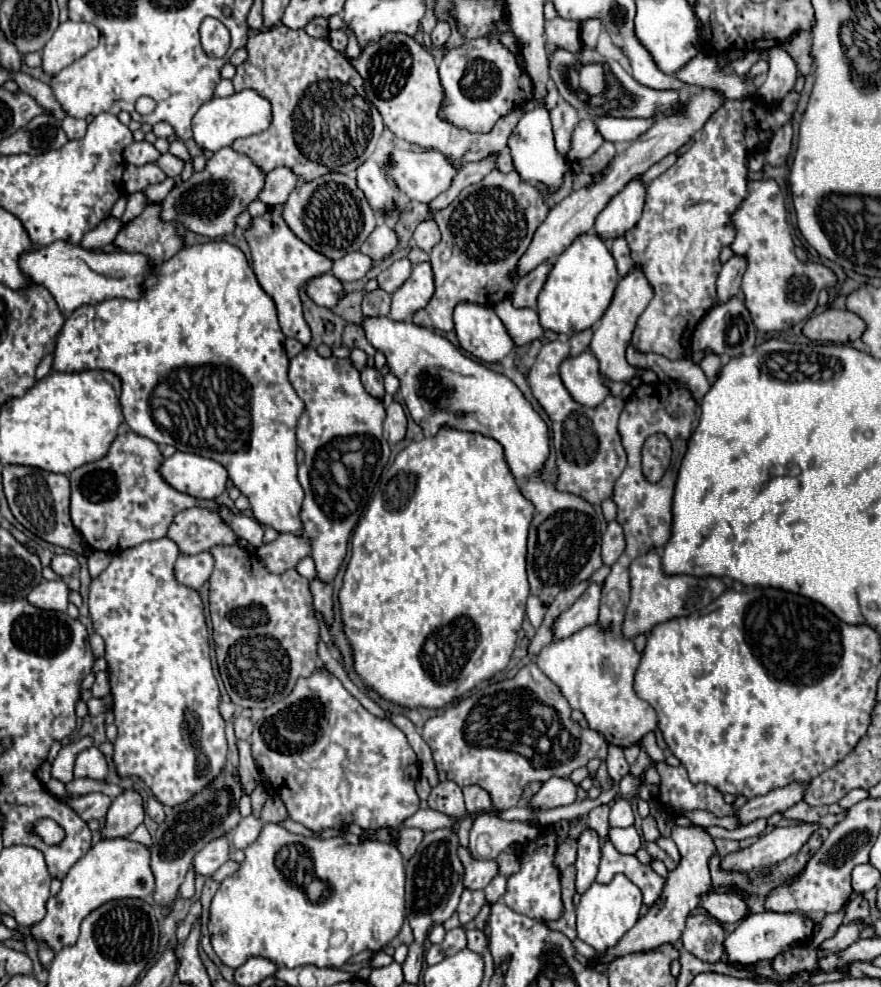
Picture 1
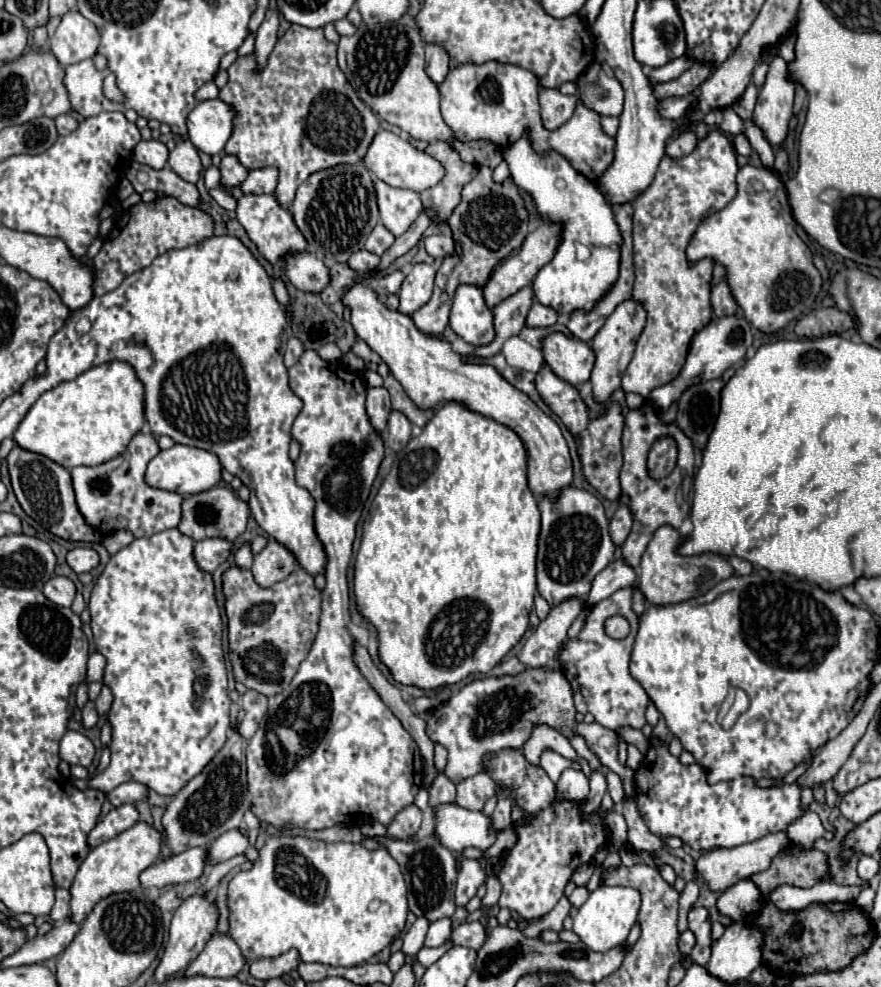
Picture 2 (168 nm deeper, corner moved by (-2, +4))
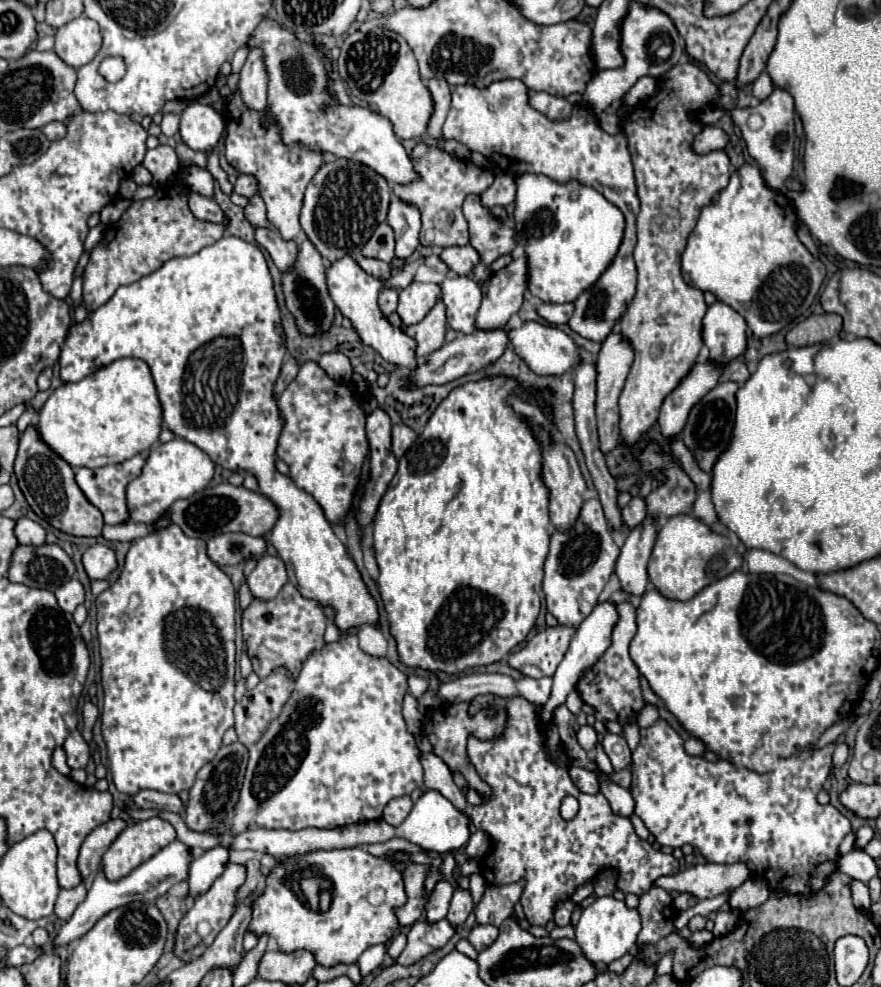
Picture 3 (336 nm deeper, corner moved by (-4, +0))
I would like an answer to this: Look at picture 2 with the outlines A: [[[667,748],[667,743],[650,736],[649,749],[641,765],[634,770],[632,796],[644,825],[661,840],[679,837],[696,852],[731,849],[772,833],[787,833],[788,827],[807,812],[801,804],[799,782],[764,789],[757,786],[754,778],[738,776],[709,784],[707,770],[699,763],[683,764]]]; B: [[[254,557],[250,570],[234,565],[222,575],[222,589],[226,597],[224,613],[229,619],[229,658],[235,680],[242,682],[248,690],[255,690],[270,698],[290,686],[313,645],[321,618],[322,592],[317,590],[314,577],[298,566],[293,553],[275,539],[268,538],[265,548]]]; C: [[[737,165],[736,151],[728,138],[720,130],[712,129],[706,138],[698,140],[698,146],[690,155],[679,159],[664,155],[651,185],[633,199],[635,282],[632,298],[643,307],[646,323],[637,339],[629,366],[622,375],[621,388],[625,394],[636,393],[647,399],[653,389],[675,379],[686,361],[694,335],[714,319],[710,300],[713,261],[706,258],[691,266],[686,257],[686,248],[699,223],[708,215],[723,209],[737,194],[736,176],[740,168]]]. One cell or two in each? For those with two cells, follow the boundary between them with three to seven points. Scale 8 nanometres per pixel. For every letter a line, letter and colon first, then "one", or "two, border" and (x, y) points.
A: one
B: two, border (298, 567), (284, 579), (268, 587), (260, 586), (252, 577), (250, 569)
C: one

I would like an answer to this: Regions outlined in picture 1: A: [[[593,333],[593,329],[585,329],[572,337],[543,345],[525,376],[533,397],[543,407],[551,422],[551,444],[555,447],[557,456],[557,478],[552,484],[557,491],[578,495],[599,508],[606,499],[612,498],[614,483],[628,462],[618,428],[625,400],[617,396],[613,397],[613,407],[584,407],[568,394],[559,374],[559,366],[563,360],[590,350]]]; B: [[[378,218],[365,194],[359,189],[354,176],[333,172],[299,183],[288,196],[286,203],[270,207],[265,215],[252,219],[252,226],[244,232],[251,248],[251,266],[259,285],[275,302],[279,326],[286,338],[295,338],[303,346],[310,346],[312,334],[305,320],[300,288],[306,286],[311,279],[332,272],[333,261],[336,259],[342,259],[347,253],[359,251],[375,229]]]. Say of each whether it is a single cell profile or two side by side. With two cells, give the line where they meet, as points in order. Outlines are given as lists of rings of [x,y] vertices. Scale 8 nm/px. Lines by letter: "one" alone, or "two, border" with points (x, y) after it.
A: one
B: two, border (282, 206), (281, 216), (288, 228), (298, 238), (332, 261)

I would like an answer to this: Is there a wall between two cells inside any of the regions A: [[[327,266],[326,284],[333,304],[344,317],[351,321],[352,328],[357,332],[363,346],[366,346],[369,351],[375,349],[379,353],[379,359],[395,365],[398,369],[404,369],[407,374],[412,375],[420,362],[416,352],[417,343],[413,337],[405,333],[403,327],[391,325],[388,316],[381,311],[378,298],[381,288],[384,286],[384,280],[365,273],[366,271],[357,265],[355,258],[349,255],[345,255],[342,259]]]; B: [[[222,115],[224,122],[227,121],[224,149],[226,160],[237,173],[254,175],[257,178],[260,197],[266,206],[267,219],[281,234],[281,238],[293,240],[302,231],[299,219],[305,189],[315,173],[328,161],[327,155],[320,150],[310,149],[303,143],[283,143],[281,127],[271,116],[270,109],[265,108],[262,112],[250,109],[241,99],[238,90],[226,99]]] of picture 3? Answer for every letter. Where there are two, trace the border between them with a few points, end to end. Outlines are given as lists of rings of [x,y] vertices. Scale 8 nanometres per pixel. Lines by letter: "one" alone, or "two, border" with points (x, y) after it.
A: one
B: one

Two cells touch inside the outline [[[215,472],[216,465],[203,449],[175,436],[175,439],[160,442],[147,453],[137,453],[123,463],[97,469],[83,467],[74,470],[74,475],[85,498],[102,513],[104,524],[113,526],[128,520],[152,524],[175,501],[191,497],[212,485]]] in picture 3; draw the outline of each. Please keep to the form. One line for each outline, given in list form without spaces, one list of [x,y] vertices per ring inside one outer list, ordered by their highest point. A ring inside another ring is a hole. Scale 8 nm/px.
[[[175,436],[171,441],[160,442],[160,445],[148,450],[141,476],[131,481],[127,487],[130,521],[152,524],[163,511],[171,508],[175,501],[191,497],[212,485],[215,472],[216,465],[211,457],[186,439]]]
[[[137,453],[131,459],[113,465],[106,465],[105,467],[98,467],[97,469],[89,469],[86,467],[74,470],[75,481],[77,486],[89,503],[99,509],[102,513],[104,524],[106,525],[120,525],[130,520],[129,509],[127,505],[127,487],[131,481],[141,476],[141,470],[146,462],[147,453]]]

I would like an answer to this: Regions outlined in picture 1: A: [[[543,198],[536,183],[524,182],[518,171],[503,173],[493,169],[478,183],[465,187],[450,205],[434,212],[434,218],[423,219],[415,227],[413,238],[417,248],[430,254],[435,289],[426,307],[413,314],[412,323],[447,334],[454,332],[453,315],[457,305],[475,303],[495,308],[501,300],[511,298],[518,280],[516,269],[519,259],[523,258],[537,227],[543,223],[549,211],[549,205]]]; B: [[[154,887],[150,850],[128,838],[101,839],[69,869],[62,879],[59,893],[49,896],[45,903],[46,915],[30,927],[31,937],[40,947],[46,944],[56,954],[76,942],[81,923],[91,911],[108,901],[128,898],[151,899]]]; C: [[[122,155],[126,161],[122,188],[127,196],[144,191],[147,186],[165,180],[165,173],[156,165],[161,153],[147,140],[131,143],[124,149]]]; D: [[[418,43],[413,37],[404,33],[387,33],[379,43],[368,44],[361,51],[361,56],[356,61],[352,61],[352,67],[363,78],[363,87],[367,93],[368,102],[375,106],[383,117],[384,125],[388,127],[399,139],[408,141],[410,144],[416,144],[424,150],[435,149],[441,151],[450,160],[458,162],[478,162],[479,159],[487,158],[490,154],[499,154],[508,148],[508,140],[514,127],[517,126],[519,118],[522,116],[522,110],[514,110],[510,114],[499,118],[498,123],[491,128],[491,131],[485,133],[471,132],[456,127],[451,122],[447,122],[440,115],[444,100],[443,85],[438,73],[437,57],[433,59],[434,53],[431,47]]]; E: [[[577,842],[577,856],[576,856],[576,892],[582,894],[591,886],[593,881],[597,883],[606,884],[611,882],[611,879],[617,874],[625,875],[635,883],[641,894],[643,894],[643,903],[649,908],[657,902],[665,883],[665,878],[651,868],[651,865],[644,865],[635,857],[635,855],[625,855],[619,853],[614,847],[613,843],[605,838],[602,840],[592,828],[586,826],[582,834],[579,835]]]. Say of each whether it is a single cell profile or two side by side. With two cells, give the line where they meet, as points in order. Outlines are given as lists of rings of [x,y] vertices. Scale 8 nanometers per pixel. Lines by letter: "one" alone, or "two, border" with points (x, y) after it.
A: two, border (434, 218), (440, 238), (429, 251), (430, 253)
B: one
C: two, border (155, 163), (146, 162), (142, 165), (126, 164)
D: one
E: two, border (602, 840), (599, 860), (595, 879)

